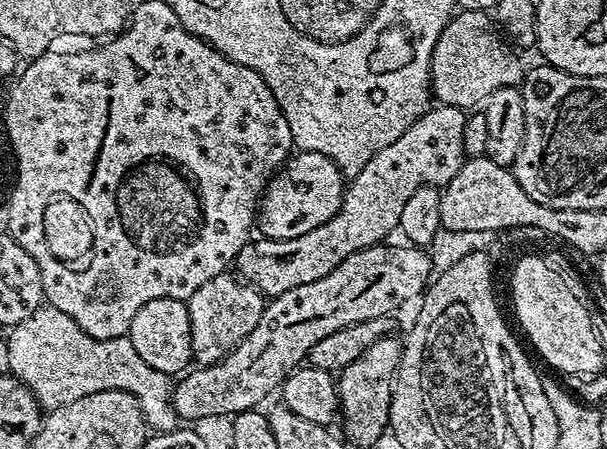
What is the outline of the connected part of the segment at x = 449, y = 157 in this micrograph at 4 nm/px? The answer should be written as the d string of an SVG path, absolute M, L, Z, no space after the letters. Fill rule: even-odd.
M451 105L430 107L407 131L399 134L399 138L395 138L391 146L383 146L383 150L379 150L379 154L375 154L375 158L371 158L371 162L367 162L367 166L363 166L359 174L348 181L339 210L327 222L323 222L323 226L315 226L315 230L307 230L307 234L299 234L299 238L261 238L257 245L245 244L235 261L235 268L238 268L236 271L258 292L272 298L287 290L295 290L295 286L307 286L307 282L319 282L319 278L327 278L327 274L331 274L335 266L347 262L351 254L364 248L372 248L392 237L389 235L398 231L403 218L403 206L407 206L407 201L411 199L411 194L415 194L415 190L444 186L451 178L455 178L455 174L459 174L467 159L463 148L465 118L466 113L462 109Z

